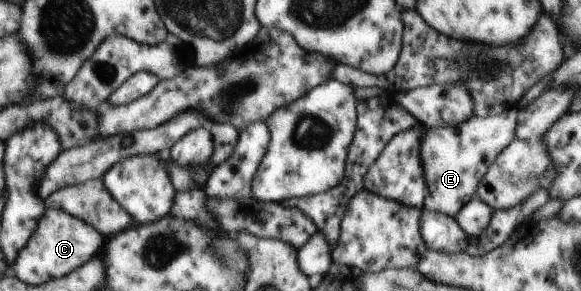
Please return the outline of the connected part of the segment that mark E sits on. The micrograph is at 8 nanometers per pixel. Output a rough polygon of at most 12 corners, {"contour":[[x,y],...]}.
{"contour":[[519,108],[424,128],[423,210],[456,217],[518,139]]}

